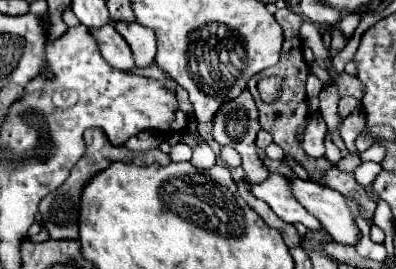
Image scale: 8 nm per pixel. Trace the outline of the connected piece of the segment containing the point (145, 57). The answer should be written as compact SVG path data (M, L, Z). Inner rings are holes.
M133 22L133 24L113 24L113 26L131 46L131 52L135 56L135 64L139 68L145 68L145 66L155 62L157 44L155 44L155 36L153 36L153 32L149 32L149 28L145 28L143 24L137 24L137 22Z

